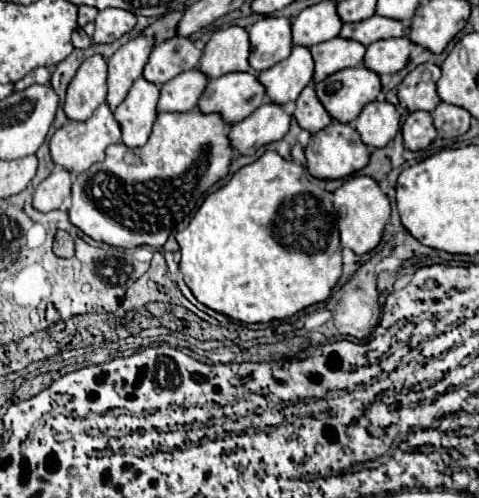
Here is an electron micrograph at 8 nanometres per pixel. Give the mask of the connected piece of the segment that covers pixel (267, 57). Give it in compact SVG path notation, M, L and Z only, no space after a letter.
M265 16L249 30L249 64L263 72L291 54L291 22L281 16Z

